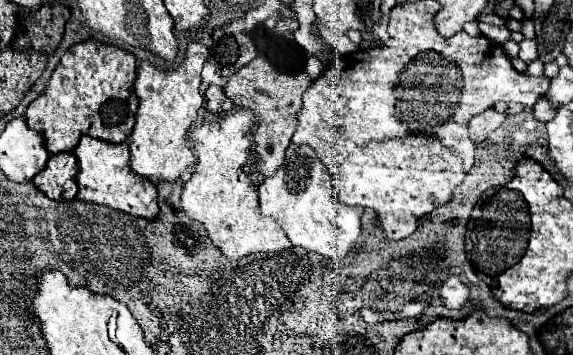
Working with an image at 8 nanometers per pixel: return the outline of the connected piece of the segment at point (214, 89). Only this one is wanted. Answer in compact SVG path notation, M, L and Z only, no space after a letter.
M211 84L207 90L205 90L205 108L213 114L223 114L223 112L229 112L235 108L235 104L227 98L227 94L223 92L223 86L219 84Z

